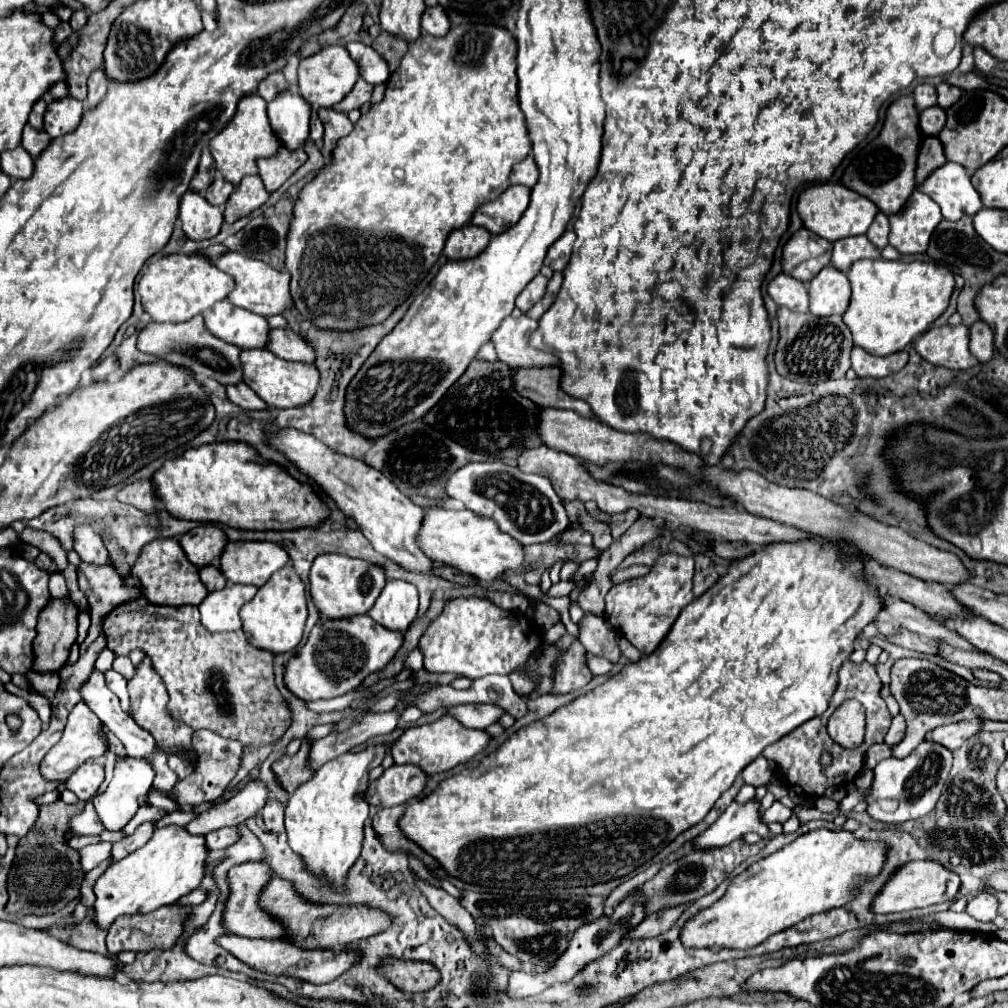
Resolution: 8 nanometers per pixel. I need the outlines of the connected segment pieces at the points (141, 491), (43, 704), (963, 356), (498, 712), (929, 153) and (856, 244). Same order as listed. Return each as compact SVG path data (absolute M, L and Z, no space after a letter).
M139 479L139 481L133 481L129 485L125 485L121 491L119 491L119 501L121 503L127 503L127 505L133 505L145 513L155 513L157 511L157 505L159 505L159 499L155 495L155 491L151 491L151 481L147 479Z
M7 683L5 689L7 689L9 693L15 693L15 695L19 695L19 697L23 697L23 699L39 713L41 721L43 721L43 723L49 723L49 719L51 719L51 703L49 703L45 697L41 697L41 695L35 693L35 691L21 689L21 687L13 685L13 683Z
M965 325L931 327L915 341L915 351L929 363L947 369L969 369L977 359L969 353L969 329Z
M469 703L461 707L451 707L449 713L457 717L457 721L461 721L465 727L487 729L489 725L497 723L505 711L493 703Z
M923 137L921 141L921 149L917 155L917 169L915 169L915 181L923 183L925 177L941 167L945 163L945 155L943 155L943 145L937 137Z
M857 235L857 237L839 239L833 243L831 265L841 273L847 273L849 267L859 259L879 259L879 257L881 257L881 251L865 235Z

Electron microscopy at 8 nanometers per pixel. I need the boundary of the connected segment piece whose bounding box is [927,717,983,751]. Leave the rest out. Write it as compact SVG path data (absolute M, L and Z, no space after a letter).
M971 719L971 721L961 721L961 723L951 723L951 725L945 725L945 727L937 727L933 729L927 739L935 741L935 743L941 743L945 745L947 749L955 751L963 745L965 739L977 735L981 731L981 725L983 725L983 719Z

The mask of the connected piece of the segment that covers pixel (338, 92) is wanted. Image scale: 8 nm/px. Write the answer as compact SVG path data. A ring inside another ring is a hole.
M341 45L323 47L319 53L305 57L299 63L299 93L315 109L333 107L335 103L339 103L343 95L349 93L349 89L355 85L357 79L359 79L357 63L349 57L347 49Z

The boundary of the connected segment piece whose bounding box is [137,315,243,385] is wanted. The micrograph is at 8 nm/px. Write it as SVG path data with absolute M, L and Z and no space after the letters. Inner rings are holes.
M197 315L185 323L147 323L147 327L139 333L137 347L143 353L151 353L173 365L191 369L199 379L211 377L211 379L219 381L221 385L243 383L241 349L231 343L225 343L223 339L209 333L201 315Z

